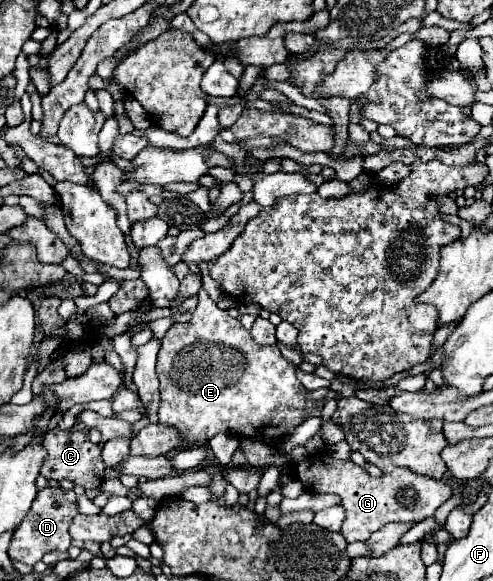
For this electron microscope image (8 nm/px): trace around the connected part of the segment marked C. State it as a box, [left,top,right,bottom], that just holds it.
[40,428,106,488]

